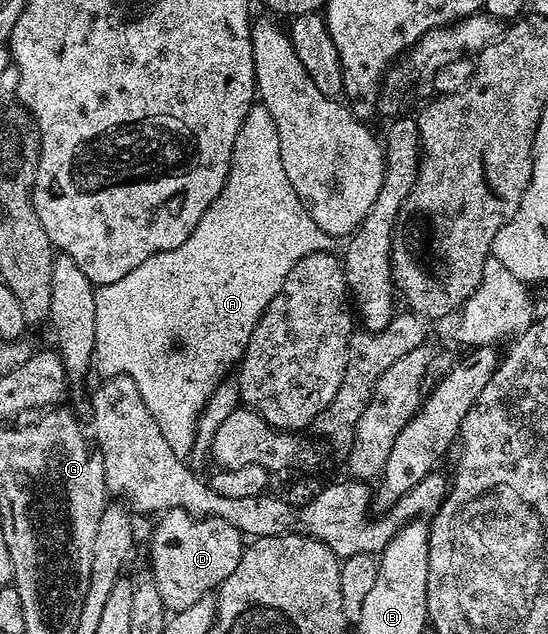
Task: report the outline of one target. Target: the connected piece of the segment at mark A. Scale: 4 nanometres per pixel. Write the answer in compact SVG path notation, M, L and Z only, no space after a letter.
M254 106L245 118L241 132L235 137L235 149L231 157L231 169L227 181L223 185L219 197L207 209L207 213L203 213L199 225L195 225L191 237L187 237L187 241L183 241L183 245L179 245L179 249L171 249L147 257L147 261L143 261L143 265L135 265L135 269L131 269L131 273L127 273L127 277L119 277L119 281L115 281L111 285L96 288L95 353L93 354L96 370L101 370L102 376L105 377L114 375L131 377L135 381L135 385L139 385L139 393L143 393L143 401L147 405L147 409L151 409L151 413L156 417L159 429L163 429L163 437L167 437L167 445L171 445L171 453L175 453L175 457L188 460L194 454L193 446L201 411L220 383L226 382L228 375L225 374L229 370L232 372L240 364L241 357L245 354L249 344L249 338L257 322L261 320L261 314L265 312L267 305L271 305L271 301L279 293L279 289L283 289L283 281L287 277L287 273L291 273L291 269L295 269L295 265L299 265L299 261L303 261L303 257L307 257L311 253L333 251L335 247L333 243L335 243L334 236L328 235L323 229L319 229L319 225L315 225L305 203L295 193L295 189L287 177L287 169L283 169L283 157L279 157L279 129L275 129L275 121L271 117L271 113L267 113L265 107Z

